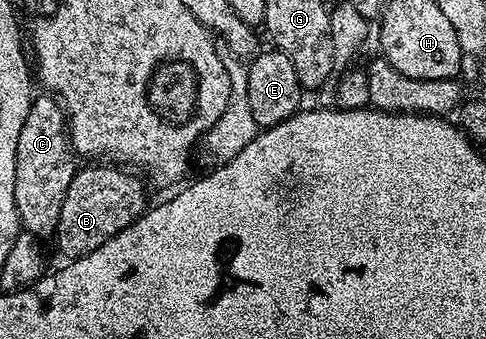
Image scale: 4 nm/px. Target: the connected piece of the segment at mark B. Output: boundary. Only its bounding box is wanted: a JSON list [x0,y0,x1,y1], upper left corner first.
[54,163,149,259]

